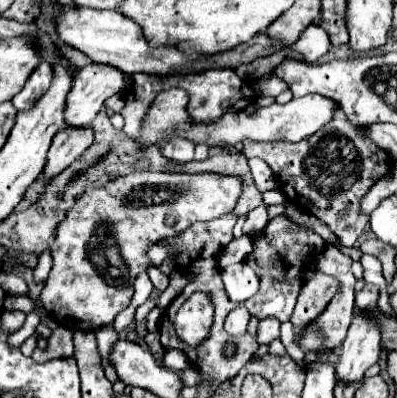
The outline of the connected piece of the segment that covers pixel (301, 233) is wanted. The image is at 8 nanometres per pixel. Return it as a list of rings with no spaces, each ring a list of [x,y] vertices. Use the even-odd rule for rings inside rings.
[[[284,217],[272,219],[264,227],[264,233],[258,233],[258,237],[256,237],[256,275],[260,279],[260,289],[252,297],[252,303],[242,303],[242,305],[246,305],[250,315],[256,319],[276,317],[280,321],[288,321],[290,309],[294,307],[294,301],[296,301],[294,295],[298,295],[300,287],[302,287],[302,283],[300,283],[302,267],[308,259],[316,257],[322,249],[324,249],[324,241],[312,229],[300,227],[294,221],[284,219]],[[288,267],[300,267],[300,271],[296,271],[296,275],[292,275],[292,271],[288,271]]]

